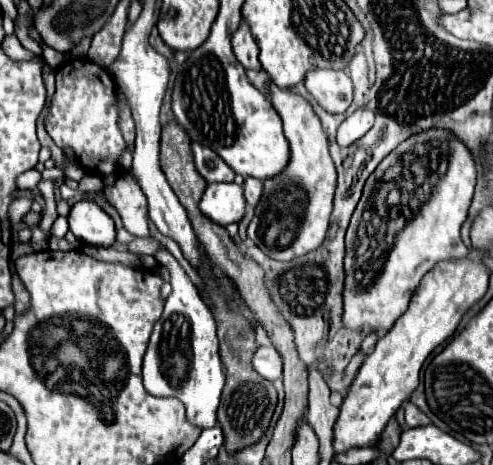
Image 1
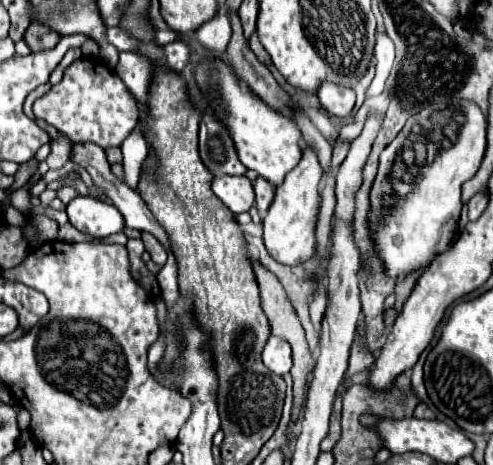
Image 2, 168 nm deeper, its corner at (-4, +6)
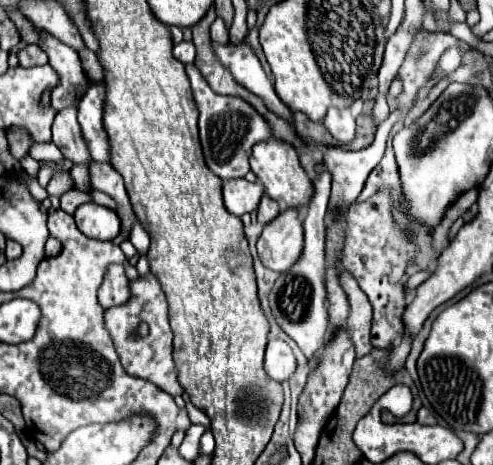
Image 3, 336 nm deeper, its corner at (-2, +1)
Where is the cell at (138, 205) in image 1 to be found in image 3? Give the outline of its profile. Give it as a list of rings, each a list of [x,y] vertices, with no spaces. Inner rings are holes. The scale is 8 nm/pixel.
[[[150,271],[144,277],[132,281],[130,291],[132,291],[132,297],[124,305],[110,307],[104,313],[104,323],[106,323],[106,329],[112,333],[120,361],[130,375],[158,385],[162,391],[170,393],[172,397],[182,395],[184,389],[180,387],[176,379],[176,365],[172,361],[172,329],[168,325],[168,305],[166,305],[166,295],[160,287],[160,281]],[[140,321],[146,321],[150,325],[150,333],[146,337],[134,335],[134,327],[138,327]]]

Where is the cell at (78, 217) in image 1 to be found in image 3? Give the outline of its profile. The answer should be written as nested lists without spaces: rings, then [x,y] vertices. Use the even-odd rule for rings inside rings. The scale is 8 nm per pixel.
[[[84,203],[76,209],[76,227],[90,239],[114,239],[120,233],[120,217],[102,205]]]

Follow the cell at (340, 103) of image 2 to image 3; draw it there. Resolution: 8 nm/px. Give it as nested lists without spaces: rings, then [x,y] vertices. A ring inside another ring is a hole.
[[[330,107],[328,115],[324,117],[324,127],[330,131],[330,135],[342,143],[348,143],[354,139],[354,117],[350,113],[350,109],[338,109],[338,107]]]

